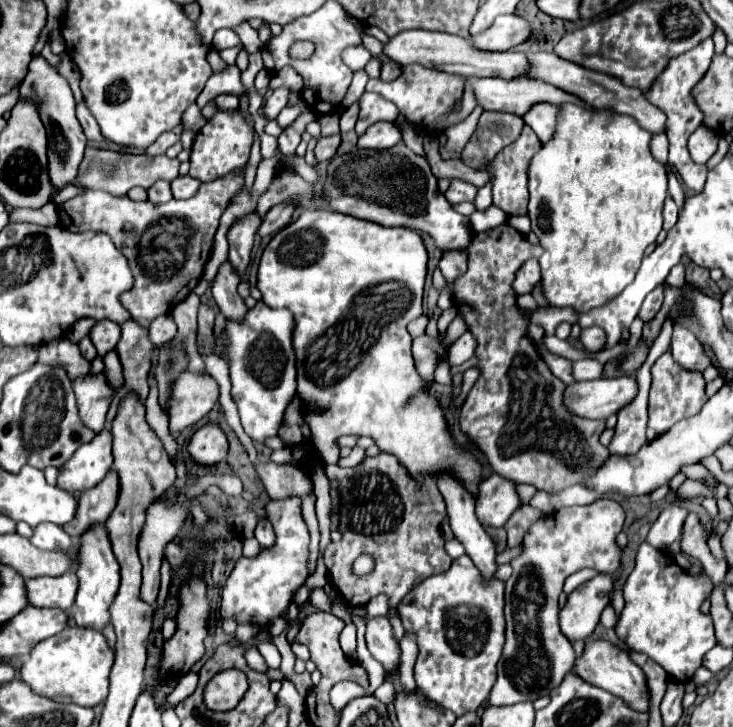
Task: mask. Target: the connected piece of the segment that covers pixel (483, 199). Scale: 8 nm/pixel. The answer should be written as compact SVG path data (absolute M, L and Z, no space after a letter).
M487 182L483 188L479 188L477 198L475 198L477 210L485 210L491 206L491 182Z

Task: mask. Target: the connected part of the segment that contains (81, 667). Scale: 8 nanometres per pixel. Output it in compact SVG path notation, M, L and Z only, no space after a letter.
M67 626L63 632L41 640L29 660L21 668L21 680L31 686L39 696L55 702L71 702L85 708L93 708L107 698L109 672L113 666L113 652L105 642L105 636L95 630Z

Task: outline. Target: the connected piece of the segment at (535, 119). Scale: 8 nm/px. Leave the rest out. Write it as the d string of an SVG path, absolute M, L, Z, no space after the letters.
M535 104L535 108L531 108L531 112L523 116L523 120L535 130L539 140L547 144L557 128L557 108L551 104Z

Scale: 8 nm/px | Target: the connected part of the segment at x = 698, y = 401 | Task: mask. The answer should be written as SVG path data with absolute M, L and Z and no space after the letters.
M665 352L653 364L651 374L653 374L653 384L651 384L651 392L649 392L649 428L653 428L657 436L661 436L673 424L695 416L703 408L703 404L707 402L707 394L705 394L707 382L701 374L679 368L679 364L675 364L675 360L671 358L669 352Z

